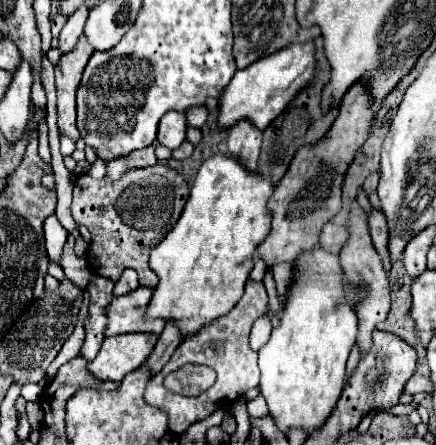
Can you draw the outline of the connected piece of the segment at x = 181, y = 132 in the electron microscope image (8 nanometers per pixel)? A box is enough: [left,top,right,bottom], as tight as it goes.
[158,112,186,150]

